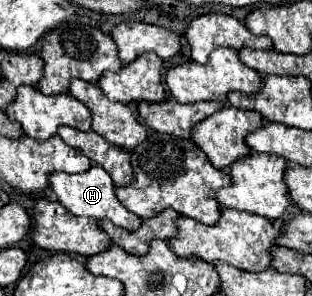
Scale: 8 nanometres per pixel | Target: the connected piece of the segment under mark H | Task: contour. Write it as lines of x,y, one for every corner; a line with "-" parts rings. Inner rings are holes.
92,165
86,173
82,175
70,175
70,173
54,173
50,175
50,189
56,193
58,201
74,215
82,215
82,217
92,217
96,221
100,219
108,219
112,221
116,227
128,229
128,231
136,231
142,225
142,219
138,215
134,215
132,211
128,211
118,199
116,199
116,189
114,189
114,181
112,177
100,167
100,165

